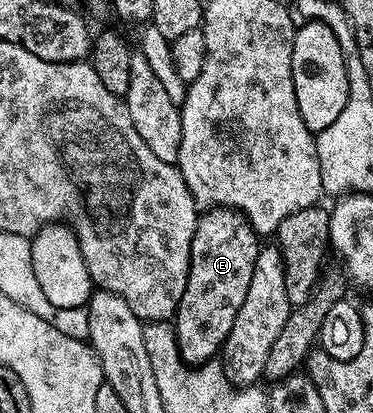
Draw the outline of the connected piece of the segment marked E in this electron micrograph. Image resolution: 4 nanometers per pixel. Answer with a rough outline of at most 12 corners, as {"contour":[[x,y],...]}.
{"contour":[[210,209],[190,242],[172,320],[183,363],[221,352],[248,292],[259,236]]}

